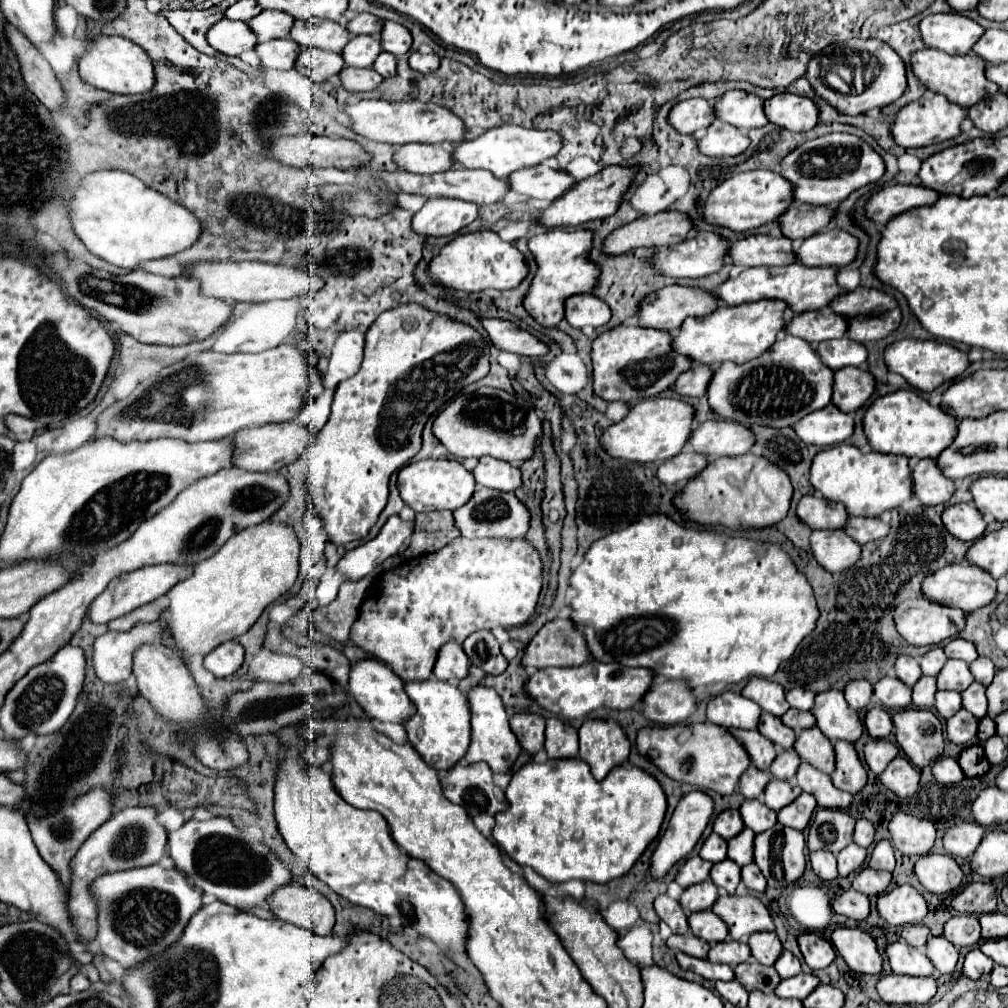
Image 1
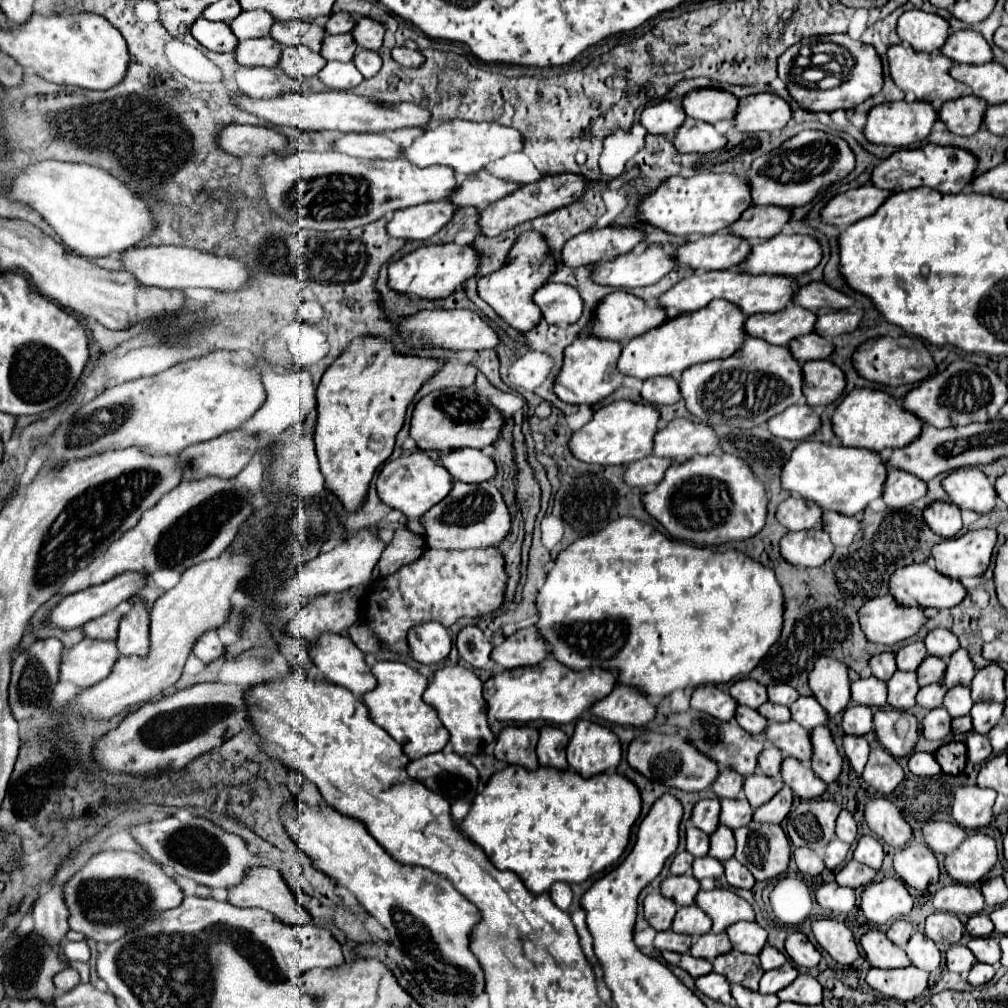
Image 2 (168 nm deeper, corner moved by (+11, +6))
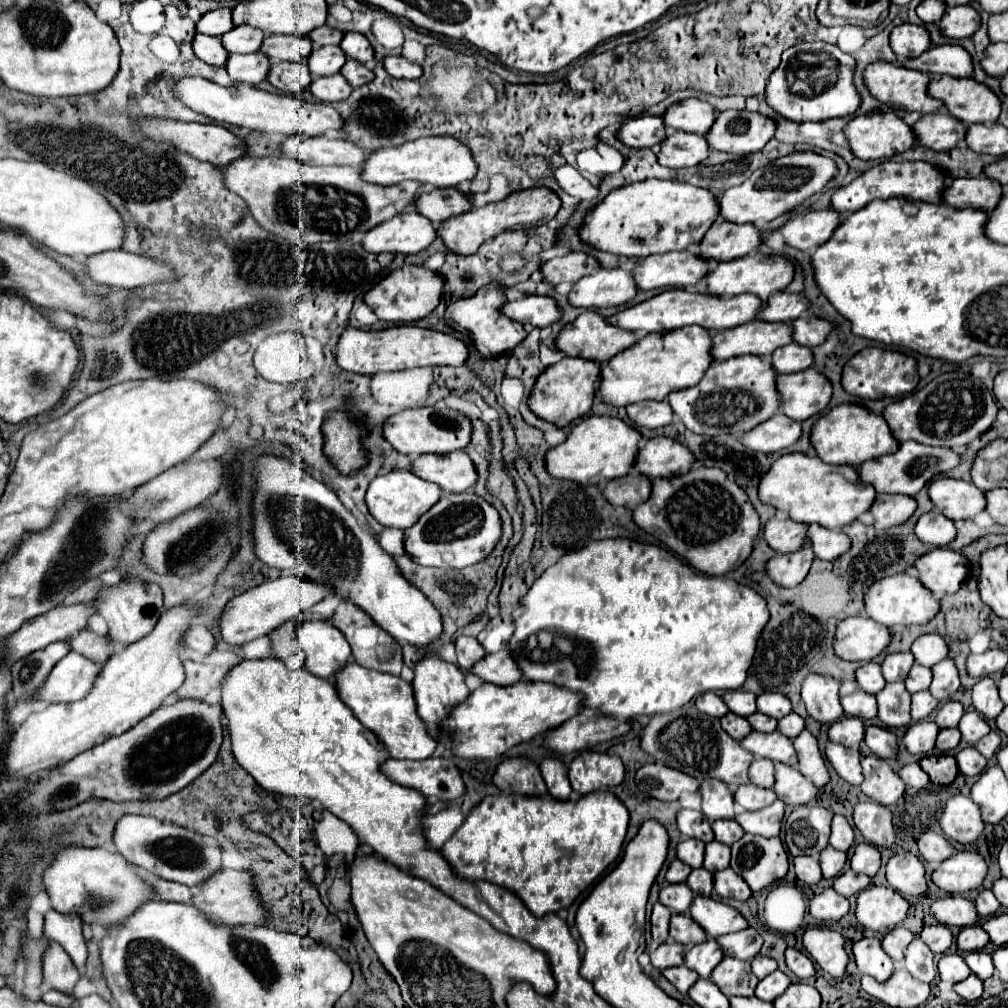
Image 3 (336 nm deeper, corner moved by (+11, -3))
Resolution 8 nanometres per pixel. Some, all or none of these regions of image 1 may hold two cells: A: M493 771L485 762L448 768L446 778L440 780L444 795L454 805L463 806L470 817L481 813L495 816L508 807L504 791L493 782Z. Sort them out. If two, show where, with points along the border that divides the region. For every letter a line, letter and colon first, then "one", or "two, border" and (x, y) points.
A: one

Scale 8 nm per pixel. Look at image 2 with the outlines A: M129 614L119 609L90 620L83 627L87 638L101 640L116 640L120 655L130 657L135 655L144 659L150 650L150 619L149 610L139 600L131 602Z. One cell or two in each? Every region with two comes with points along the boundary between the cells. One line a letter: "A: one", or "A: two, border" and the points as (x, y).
A: two, border (123, 612), (117, 629), (116, 639)

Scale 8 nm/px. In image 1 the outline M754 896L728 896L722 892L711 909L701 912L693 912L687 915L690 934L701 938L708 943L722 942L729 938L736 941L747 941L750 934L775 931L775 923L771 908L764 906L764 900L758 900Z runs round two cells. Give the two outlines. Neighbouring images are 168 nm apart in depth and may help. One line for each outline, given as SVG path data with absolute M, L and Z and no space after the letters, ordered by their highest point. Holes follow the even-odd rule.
M722 892L711 910L723 918L729 937L736 941L747 941L750 934L775 931L771 908L764 906L764 900L754 896L728 896Z
M711 909L693 912L687 915L690 934L708 943L722 942L729 939L729 932L723 918L714 914Z

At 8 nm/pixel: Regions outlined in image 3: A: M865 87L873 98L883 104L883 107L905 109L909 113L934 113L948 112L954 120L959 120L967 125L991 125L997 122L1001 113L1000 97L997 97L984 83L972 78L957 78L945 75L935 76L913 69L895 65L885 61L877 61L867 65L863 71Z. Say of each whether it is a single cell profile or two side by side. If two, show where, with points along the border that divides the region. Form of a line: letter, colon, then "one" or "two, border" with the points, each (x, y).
A: two, border (930, 74), (925, 91), (934, 99), (939, 100), (943, 108)

